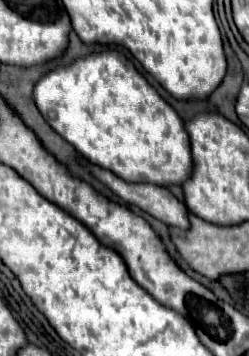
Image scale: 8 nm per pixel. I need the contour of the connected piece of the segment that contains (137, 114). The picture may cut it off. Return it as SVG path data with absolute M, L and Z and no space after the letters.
M104 50L104 52L94 52L82 58L76 58L72 64L68 66L58 66L50 72L46 72L46 76L42 76L42 80L38 80L38 84L34 84L34 102L40 110L40 114L44 116L44 120L66 140L70 142L86 160L90 160L92 164L106 168L110 172L114 172L116 176L120 176L126 182L150 182L150 184L158 184L158 186L168 186L168 184L182 184L192 168L192 156L190 156L190 142L184 130L184 124L180 120L180 116L176 114L176 110L146 82L146 78L134 68L134 64L118 50Z

